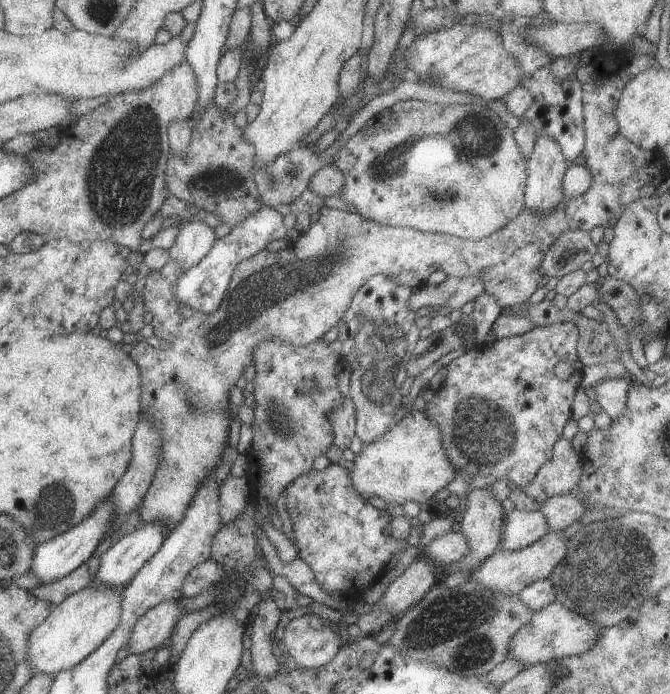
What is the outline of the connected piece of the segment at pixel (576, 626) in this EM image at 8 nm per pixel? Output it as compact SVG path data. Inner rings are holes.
M552 601L542 610L533 612L530 624L513 636L509 656L521 660L525 666L561 660L563 657L588 652L598 642L601 628L580 613L566 608L560 601Z

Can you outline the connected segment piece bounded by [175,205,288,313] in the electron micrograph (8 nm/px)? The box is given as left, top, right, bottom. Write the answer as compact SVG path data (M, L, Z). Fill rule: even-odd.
M262 206L254 215L248 215L234 226L225 237L218 239L211 251L199 260L197 265L180 276L175 286L177 299L201 313L213 313L218 310L238 264L266 249L271 242L286 238L287 229L284 217L277 207Z

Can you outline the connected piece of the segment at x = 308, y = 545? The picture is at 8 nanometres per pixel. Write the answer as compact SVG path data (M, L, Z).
M342 464L329 465L323 471L317 471L316 469L310 469L306 471L303 475L300 475L294 482L291 482L283 491L283 495L286 496L286 508L287 512L292 519L292 526L294 530L294 536L297 542L298 557L300 557L308 566L314 571L315 579L318 584L331 595L341 595L346 598L350 597L350 594L356 590L356 600L359 600L364 596L366 588L374 584L372 580L378 580L384 572L387 571L387 564L390 558L393 556L401 556L406 549L409 547L408 539L397 539L395 536L391 535L389 531L392 516L388 513L386 509L378 509L374 507L368 500L366 500L358 491L355 490L352 484L350 473Z

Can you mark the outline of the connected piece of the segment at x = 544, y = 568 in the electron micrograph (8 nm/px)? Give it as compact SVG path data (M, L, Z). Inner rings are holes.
M548 531L540 540L530 546L511 551L498 548L476 569L472 569L470 579L491 588L494 592L518 595L529 584L550 577L553 570L565 562L569 538L564 531Z

